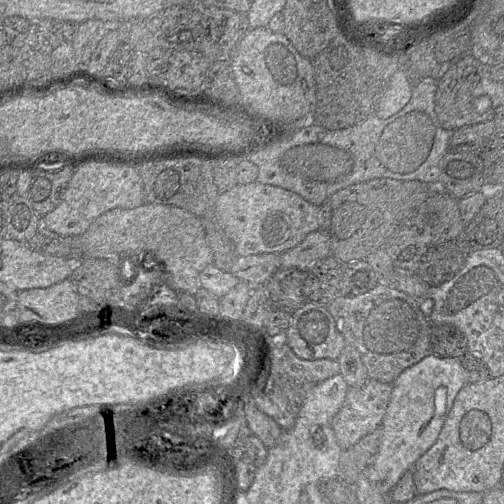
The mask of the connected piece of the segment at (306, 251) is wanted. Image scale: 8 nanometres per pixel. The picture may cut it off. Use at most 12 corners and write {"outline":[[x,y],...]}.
{"outline":[[323,230],[281,253],[281,268],[307,270],[330,255]]}

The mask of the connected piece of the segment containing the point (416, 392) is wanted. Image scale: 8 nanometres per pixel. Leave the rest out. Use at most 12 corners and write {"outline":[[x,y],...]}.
{"outline":[[433,353],[403,370],[366,476],[389,494],[436,442],[467,374]]}

